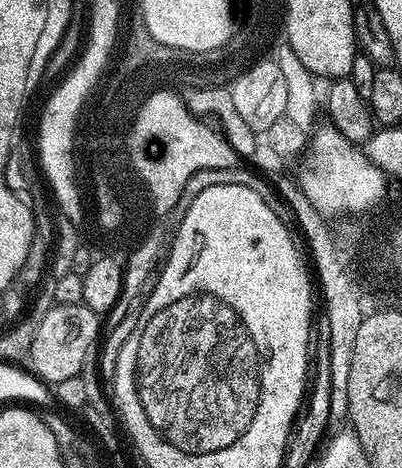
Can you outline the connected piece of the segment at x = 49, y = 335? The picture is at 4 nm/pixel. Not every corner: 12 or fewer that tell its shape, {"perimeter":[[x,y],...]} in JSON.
{"perimeter":[[54,304],[27,359],[46,384],[80,375],[99,315]]}

